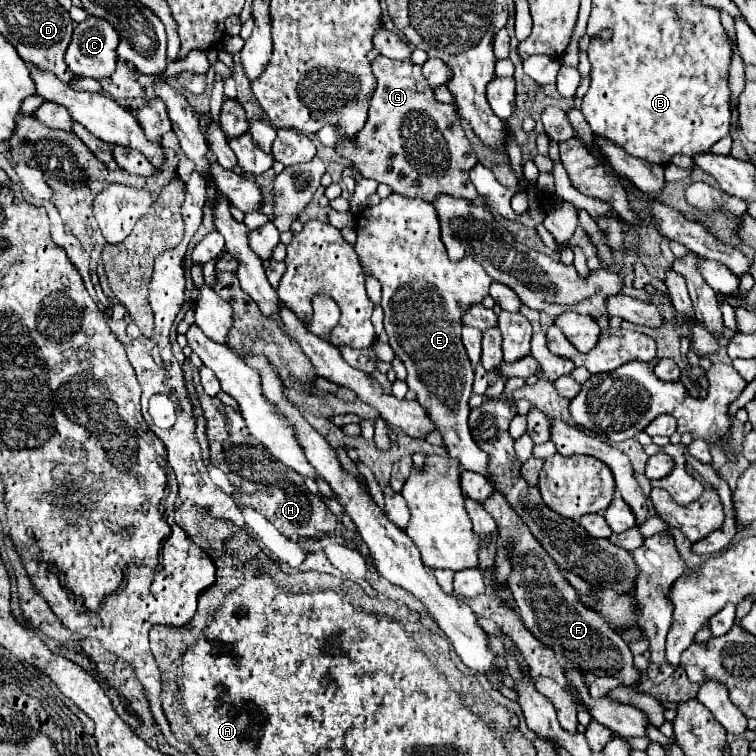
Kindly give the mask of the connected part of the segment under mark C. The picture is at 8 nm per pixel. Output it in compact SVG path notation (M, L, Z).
M88 16L74 28L72 42L66 50L66 64L76 76L102 80L116 70L116 46L118 46L118 32L112 28L112 24L98 16Z

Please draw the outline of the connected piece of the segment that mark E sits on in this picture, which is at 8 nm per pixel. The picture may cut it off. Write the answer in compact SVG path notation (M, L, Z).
M392 194L380 204L368 206L358 214L356 232L358 232L358 242L354 248L358 258L364 258L364 272L372 272L372 276L382 286L384 330L390 336L390 346L394 348L396 356L404 362L408 370L408 378L406 378L408 388L416 392L416 400L426 408L428 416L434 420L438 432L444 438L446 452L458 458L462 468L486 476L488 456L476 446L468 428L468 414L470 414L468 398L472 396L474 370L466 356L460 332L464 326L462 316L466 308L480 304L488 296L490 284L494 280L490 280L486 270L478 262L474 262L472 256L466 256L460 262L448 260L446 248L440 238L438 212L426 200Z

